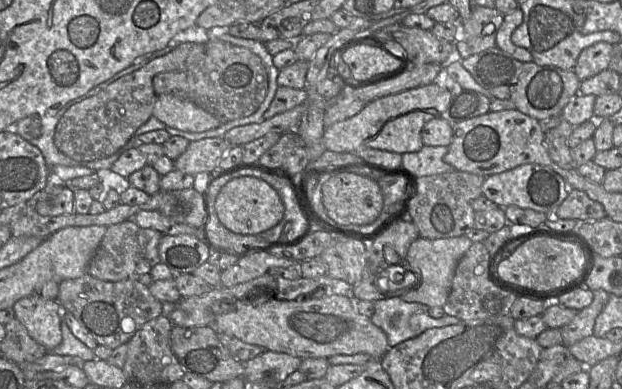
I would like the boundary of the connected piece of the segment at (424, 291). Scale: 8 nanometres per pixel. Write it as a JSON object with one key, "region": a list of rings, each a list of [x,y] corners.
{"region":[[[465,235],[443,239],[426,239],[418,237],[409,246],[407,261],[413,267],[419,283],[416,288],[409,290],[401,298],[406,302],[422,303],[428,307],[442,307],[450,293],[452,279],[456,266],[473,244]]]}

